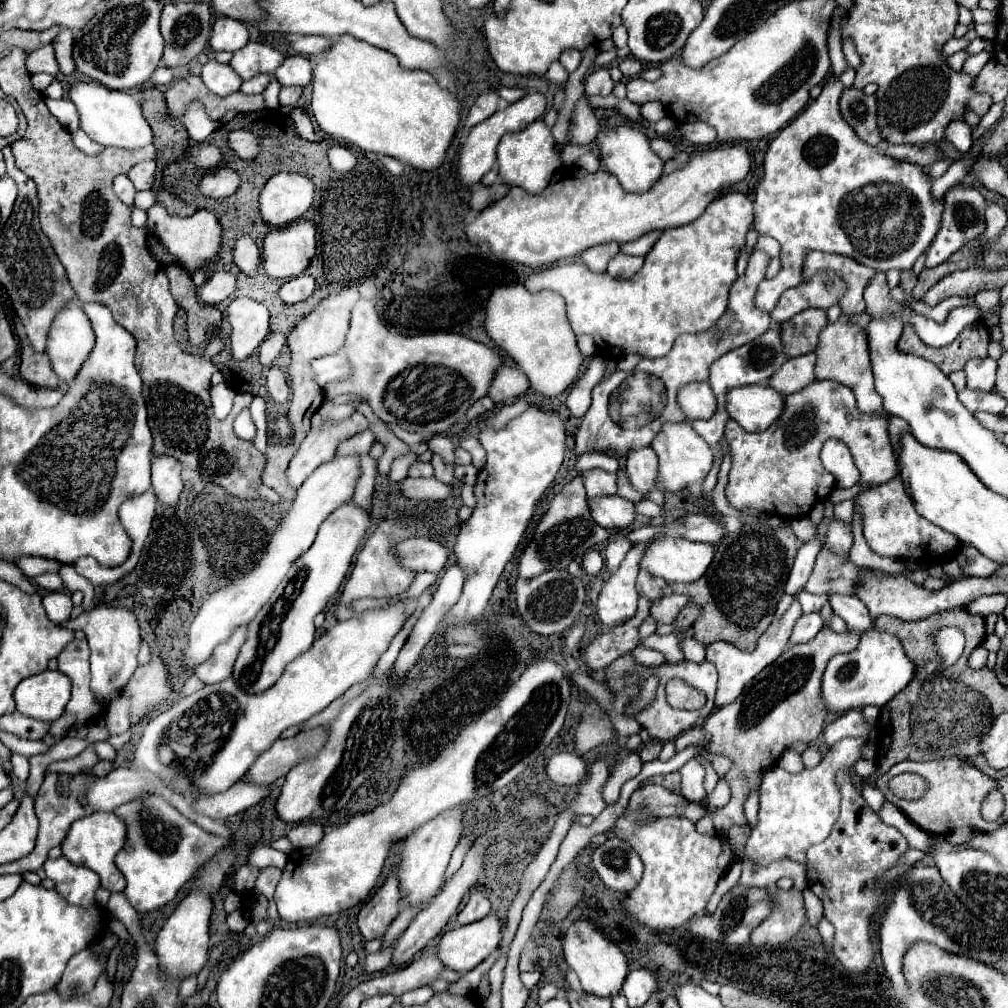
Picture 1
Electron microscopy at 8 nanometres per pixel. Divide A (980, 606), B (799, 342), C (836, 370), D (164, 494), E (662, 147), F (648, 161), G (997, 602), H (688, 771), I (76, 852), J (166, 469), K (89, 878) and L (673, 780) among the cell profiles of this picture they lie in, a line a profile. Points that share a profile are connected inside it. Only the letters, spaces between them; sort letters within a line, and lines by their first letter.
A G
B
C
D J
E
F
H
I
K
L

